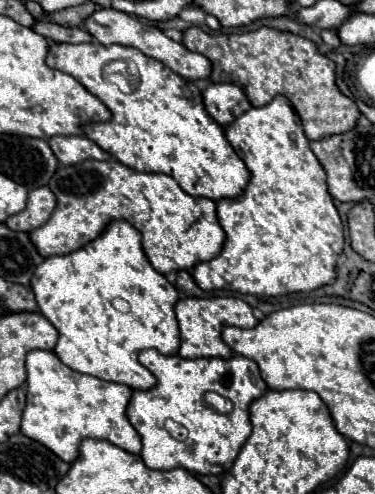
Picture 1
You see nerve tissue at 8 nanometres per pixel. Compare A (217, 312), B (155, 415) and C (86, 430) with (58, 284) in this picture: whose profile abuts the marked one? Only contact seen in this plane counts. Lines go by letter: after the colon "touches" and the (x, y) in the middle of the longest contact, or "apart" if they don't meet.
A: touches (177, 324)
B: touches (148, 369)
C: touches (90, 375)

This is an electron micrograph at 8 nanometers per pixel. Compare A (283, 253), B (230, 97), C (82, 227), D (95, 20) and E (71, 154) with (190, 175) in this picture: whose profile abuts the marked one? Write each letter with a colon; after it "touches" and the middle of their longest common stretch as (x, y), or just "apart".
A: touches (242, 161)
B: touches (208, 113)
C: touches (166, 175)
D: touches (148, 57)
E: touches (98, 145)

